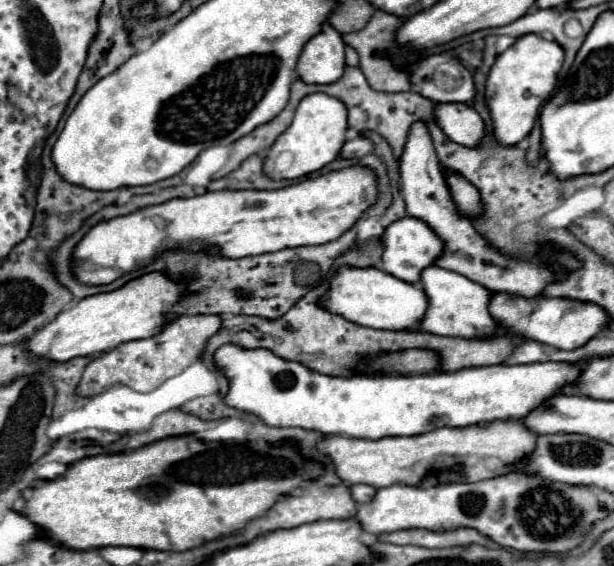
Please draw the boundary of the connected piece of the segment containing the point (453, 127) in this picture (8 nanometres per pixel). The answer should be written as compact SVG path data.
M435 103L433 115L441 131L455 143L475 147L483 139L483 121L465 103Z

